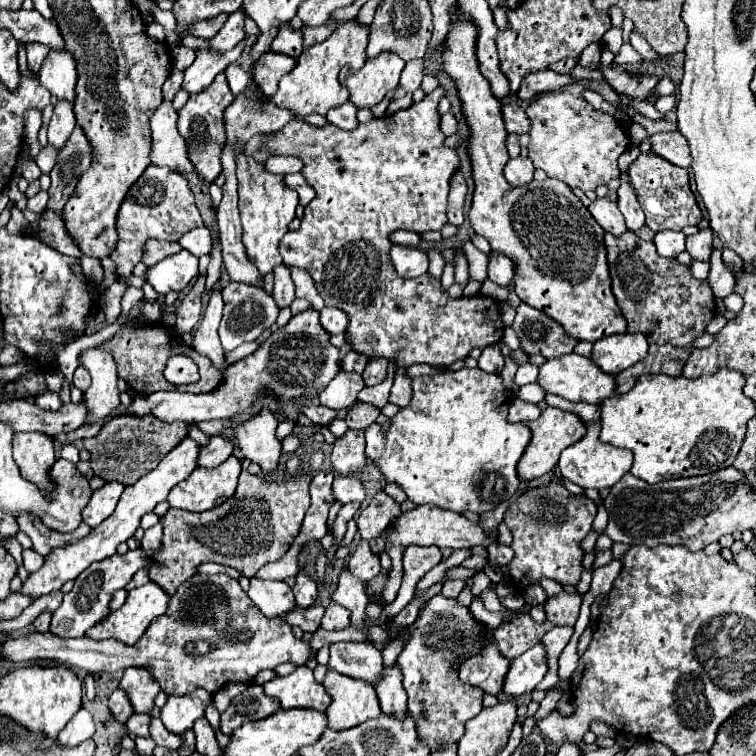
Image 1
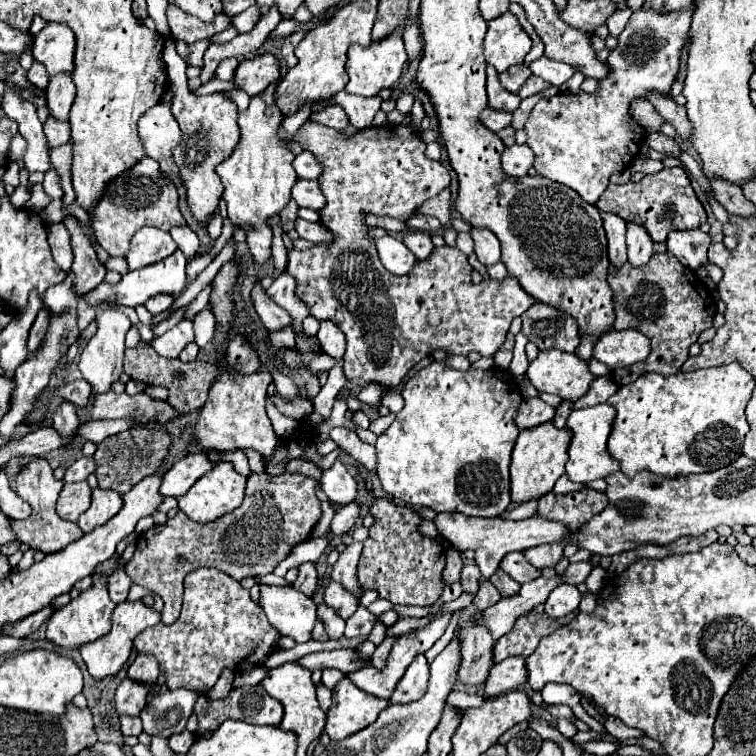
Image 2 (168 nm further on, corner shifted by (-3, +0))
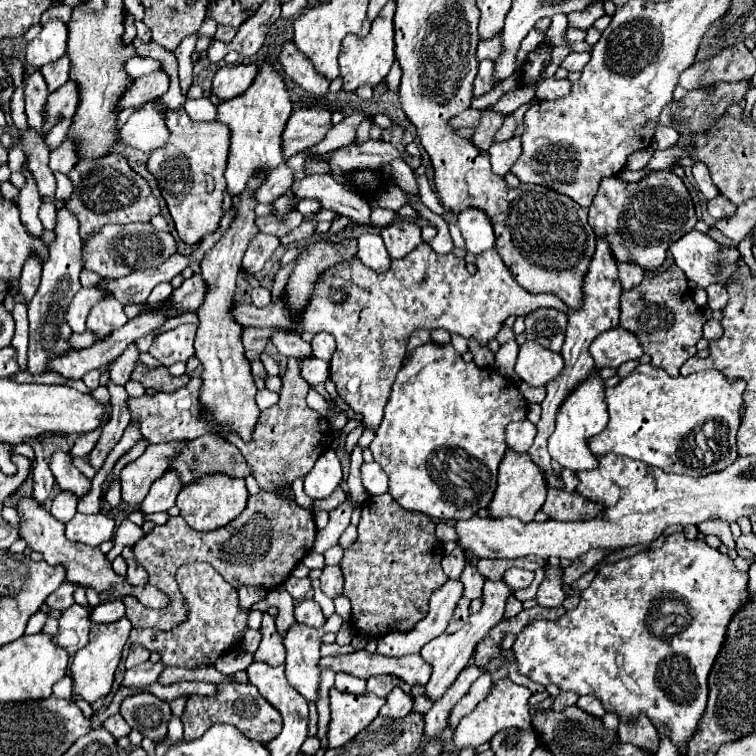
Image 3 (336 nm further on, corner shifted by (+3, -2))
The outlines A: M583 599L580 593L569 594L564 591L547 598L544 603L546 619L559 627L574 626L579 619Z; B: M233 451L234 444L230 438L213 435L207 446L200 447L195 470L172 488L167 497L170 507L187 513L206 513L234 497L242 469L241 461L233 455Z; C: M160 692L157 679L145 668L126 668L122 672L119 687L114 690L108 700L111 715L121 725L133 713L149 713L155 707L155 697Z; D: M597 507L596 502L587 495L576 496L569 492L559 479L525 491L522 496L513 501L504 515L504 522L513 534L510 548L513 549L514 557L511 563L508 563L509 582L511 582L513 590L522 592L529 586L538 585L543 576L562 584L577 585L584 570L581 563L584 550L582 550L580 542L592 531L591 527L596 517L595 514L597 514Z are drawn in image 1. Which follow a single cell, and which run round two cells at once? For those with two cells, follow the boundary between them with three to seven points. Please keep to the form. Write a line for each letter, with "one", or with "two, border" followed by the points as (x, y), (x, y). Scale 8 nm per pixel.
A: one
B: two, border (232, 455), (229, 455), (214, 467), (196, 467)
C: two, border (119, 687), (127, 694), (135, 712)
D: one

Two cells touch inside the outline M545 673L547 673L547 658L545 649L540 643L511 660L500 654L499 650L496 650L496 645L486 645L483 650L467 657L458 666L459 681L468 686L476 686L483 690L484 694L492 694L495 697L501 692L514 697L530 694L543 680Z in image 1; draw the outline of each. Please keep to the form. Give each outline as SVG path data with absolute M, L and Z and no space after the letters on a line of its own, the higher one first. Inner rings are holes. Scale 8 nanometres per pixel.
M537 644L510 660L508 672L503 681L502 692L508 696L527 695L547 673L547 658L542 644Z
M486 645L483 650L459 664L459 681L496 697L502 692L509 665L510 660L496 650L496 645Z

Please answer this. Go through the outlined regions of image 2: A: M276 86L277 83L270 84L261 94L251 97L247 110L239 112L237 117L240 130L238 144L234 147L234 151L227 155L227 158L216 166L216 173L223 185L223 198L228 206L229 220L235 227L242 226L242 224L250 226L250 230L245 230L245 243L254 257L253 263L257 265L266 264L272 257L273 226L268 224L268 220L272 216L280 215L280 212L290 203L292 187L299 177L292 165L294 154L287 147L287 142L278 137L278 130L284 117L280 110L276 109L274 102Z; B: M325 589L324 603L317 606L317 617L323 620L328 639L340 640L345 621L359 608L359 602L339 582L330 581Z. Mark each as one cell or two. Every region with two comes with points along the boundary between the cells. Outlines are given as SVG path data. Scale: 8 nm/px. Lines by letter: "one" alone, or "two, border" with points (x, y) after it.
A: one
B: two, border (324, 603), (334, 611), (344, 621)

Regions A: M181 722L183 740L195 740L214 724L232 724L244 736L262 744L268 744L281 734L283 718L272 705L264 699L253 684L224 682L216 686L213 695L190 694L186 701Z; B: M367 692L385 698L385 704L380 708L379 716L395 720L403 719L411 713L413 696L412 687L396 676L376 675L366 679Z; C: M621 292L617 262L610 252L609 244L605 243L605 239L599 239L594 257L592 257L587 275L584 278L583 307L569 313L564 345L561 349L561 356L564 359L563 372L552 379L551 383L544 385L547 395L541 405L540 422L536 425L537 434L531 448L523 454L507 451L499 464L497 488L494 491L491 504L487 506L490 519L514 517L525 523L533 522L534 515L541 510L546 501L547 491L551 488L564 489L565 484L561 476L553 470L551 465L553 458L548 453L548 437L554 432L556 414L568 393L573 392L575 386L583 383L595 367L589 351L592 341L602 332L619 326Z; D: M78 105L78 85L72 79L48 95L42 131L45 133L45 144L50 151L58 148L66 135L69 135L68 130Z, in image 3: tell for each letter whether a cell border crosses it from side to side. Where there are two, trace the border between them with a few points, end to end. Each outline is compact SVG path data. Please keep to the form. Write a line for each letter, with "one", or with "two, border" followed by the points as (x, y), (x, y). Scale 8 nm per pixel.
A: one
B: two, border (410, 695), (399, 687), (395, 687), (385, 699)
C: two, border (527, 453), (526, 455), (541, 470), (545, 484), (549, 488)
D: two, border (72, 118), (59, 118), (45, 133)

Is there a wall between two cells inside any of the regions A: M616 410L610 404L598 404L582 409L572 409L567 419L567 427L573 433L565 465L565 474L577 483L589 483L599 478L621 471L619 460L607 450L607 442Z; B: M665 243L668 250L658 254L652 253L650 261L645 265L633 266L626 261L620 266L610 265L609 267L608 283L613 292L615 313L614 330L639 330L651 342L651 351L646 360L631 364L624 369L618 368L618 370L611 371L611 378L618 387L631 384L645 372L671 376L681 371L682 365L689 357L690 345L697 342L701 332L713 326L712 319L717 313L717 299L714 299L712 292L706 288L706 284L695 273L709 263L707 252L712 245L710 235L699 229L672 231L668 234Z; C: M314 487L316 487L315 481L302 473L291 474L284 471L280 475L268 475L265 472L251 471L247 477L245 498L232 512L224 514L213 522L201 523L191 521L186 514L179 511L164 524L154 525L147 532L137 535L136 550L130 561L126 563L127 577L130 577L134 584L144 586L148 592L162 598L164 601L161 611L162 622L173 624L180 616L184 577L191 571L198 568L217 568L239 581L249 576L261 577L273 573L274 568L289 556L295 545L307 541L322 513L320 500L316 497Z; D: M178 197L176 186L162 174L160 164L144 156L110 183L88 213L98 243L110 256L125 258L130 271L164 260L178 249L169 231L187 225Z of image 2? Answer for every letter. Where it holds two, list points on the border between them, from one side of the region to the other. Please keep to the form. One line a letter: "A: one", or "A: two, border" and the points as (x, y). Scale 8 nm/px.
A: one
B: two, border (666, 251), (669, 251), (683, 265), (690, 267), (694, 271)
C: one
D: two, border (168, 232), (153, 226), (142, 227), (130, 239), (125, 257)

